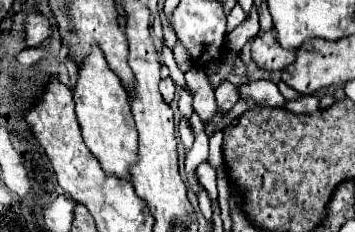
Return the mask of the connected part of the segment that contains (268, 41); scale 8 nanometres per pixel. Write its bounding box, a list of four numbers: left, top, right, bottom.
[251,30,295,72]

